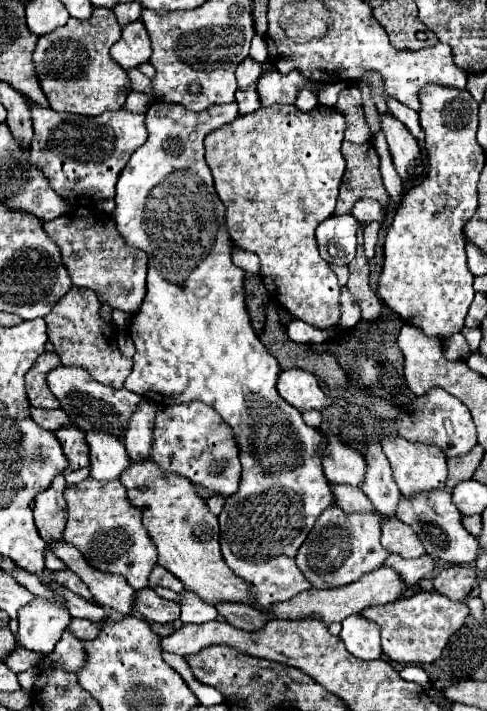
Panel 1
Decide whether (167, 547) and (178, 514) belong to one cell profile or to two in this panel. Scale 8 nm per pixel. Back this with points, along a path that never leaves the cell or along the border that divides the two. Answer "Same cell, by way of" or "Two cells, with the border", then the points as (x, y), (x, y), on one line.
Same cell, by way of (176, 531)

